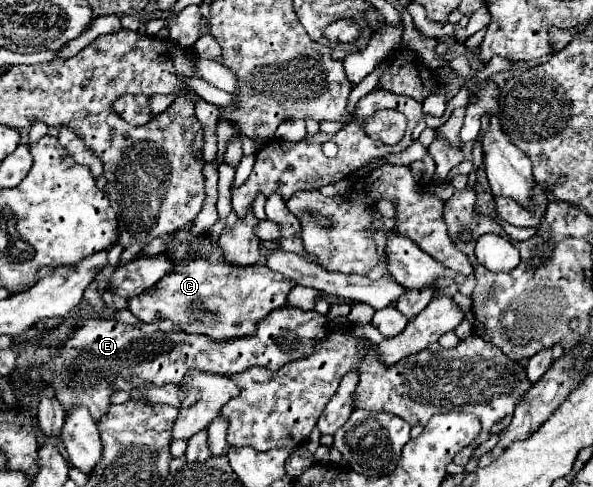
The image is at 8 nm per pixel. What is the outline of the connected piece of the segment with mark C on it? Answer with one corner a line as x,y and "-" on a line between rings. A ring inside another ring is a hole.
192,222
178,228
172,234
174,240
168,242
166,250
162,252
174,262
172,272
142,296
134,296
128,300
128,310
136,318
140,318
142,322
172,320
176,328
186,334
204,334
212,340
224,342
252,336
256,324
262,318
266,318
276,308
288,306
288,292
296,284
266,266
266,256
274,252
274,248
280,248
278,240
262,242
262,256
256,264
236,268
226,258
222,258
224,252
218,248
218,244
212,244
208,234
192,236
190,228

